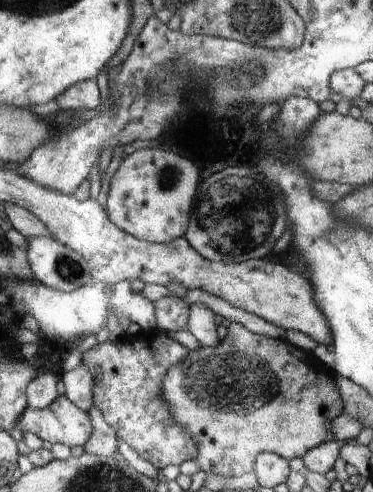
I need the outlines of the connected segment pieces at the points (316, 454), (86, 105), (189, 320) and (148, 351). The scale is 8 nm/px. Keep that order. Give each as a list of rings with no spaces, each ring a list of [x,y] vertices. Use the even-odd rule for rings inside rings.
[[[330,439],[304,454],[302,459],[308,471],[326,475],[333,469],[336,460],[340,457],[340,450],[346,445],[356,445],[355,439],[334,440]]]
[[[85,81],[68,88],[56,101],[60,110],[93,110],[99,108],[101,96],[96,81]]]
[[[192,304],[186,309],[186,330],[196,338],[202,347],[213,348],[221,342],[217,336],[215,314],[204,304]]]
[[[154,330],[141,331],[135,338],[132,334],[124,334],[118,341],[106,341],[96,345],[82,354],[82,365],[94,377],[91,387],[93,406],[100,410],[104,421],[115,428],[117,438],[128,444],[141,458],[150,462],[158,471],[169,465],[181,466],[184,461],[197,458],[197,440],[182,426],[176,423],[173,410],[163,396],[163,381],[168,370],[180,363],[189,354],[188,349],[172,339],[156,334]],[[100,370],[102,380],[96,382],[95,376]]]

